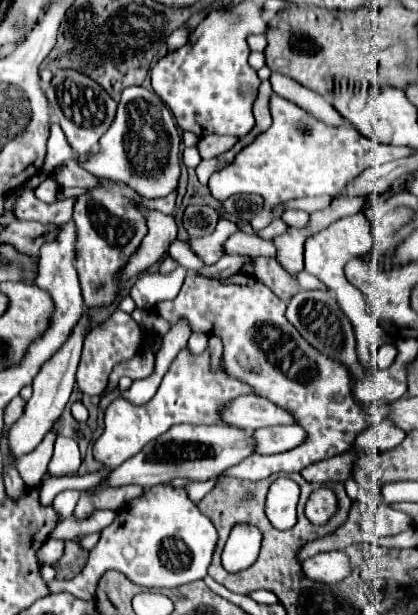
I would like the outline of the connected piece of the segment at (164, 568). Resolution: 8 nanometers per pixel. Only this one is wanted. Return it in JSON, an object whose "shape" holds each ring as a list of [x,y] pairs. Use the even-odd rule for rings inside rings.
{"shape":[[[156,485],[144,491],[138,499],[130,501],[120,517],[102,529],[102,537],[98,545],[90,551],[88,563],[80,575],[72,581],[50,581],[50,593],[68,591],[78,599],[94,599],[96,585],[100,577],[116,569],[124,573],[130,581],[162,589],[162,587],[178,587],[196,579],[204,579],[208,573],[208,565],[212,561],[212,553],[216,547],[216,529],[212,521],[188,499],[184,489],[174,489],[170,485]]]}

